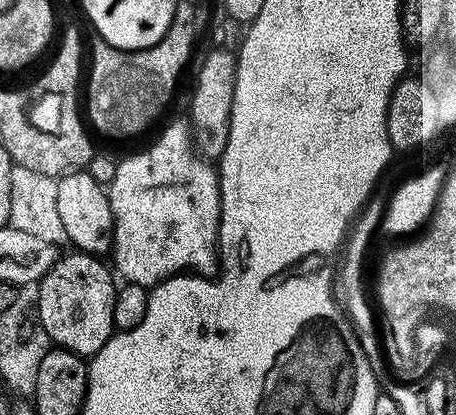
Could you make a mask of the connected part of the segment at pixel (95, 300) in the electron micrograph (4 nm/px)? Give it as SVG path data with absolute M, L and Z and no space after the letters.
M74 249L68 252L68 255L67 252L60 254L47 275L38 282L39 323L54 346L64 347L66 351L84 357L93 357L116 334L113 325L113 301L117 283L113 278L112 268L108 264L107 268L102 258Z

